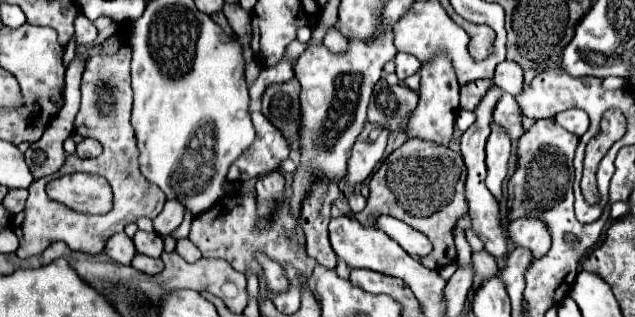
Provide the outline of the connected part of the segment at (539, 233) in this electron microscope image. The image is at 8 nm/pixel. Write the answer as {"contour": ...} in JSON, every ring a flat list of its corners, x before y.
{"contour":[[516,218,508,226,510,238,516,246,526,246,532,250,534,258,540,258,550,248,550,232,544,220,538,218]]}

